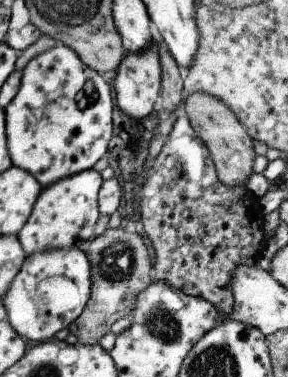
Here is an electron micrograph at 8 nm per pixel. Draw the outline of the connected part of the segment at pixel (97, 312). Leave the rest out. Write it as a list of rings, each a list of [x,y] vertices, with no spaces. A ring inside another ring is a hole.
[[[123,226],[107,227],[102,234],[92,237],[83,249],[90,264],[89,300],[77,320],[67,328],[77,344],[96,345],[116,320],[130,317],[138,294],[151,283],[148,275],[151,267],[141,236],[126,232]]]

